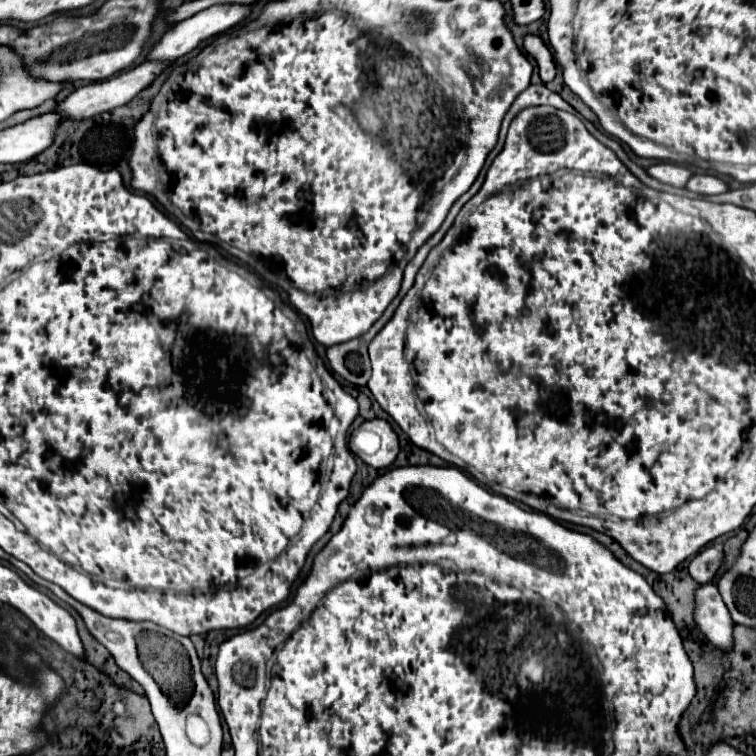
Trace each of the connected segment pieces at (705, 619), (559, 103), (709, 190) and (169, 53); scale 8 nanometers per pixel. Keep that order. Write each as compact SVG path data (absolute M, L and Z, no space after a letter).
M704 584L696 590L696 612L694 620L698 630L720 650L732 650L732 628L734 622L728 614L722 596L714 584Z
M532 84L532 86L528 86L528 88L514 100L514 104L510 106L508 114L504 116L502 130L508 128L508 124L512 122L512 118L514 118L520 110L524 110L524 108L528 108L528 106L540 106L540 104L548 104L548 106L554 106L554 108L560 108L560 110L566 110L566 112L572 112L572 114L576 112L568 102L562 100L560 94L548 90L546 84Z
M696 174L696 176L692 176L688 180L686 188L696 192L696 194L704 194L704 196L706 194L724 194L726 190L730 190L728 184L722 178L712 176L712 174Z
M222 4L222 6L210 6L198 14L194 14L194 18L186 18L186 22L178 22L174 28L170 28L162 40L152 48L152 52L148 54L148 60L178 60L184 54L192 52L200 42L218 36L226 30L230 30L232 26L240 24L244 18L248 18L252 12L252 6L234 6L234 4Z

